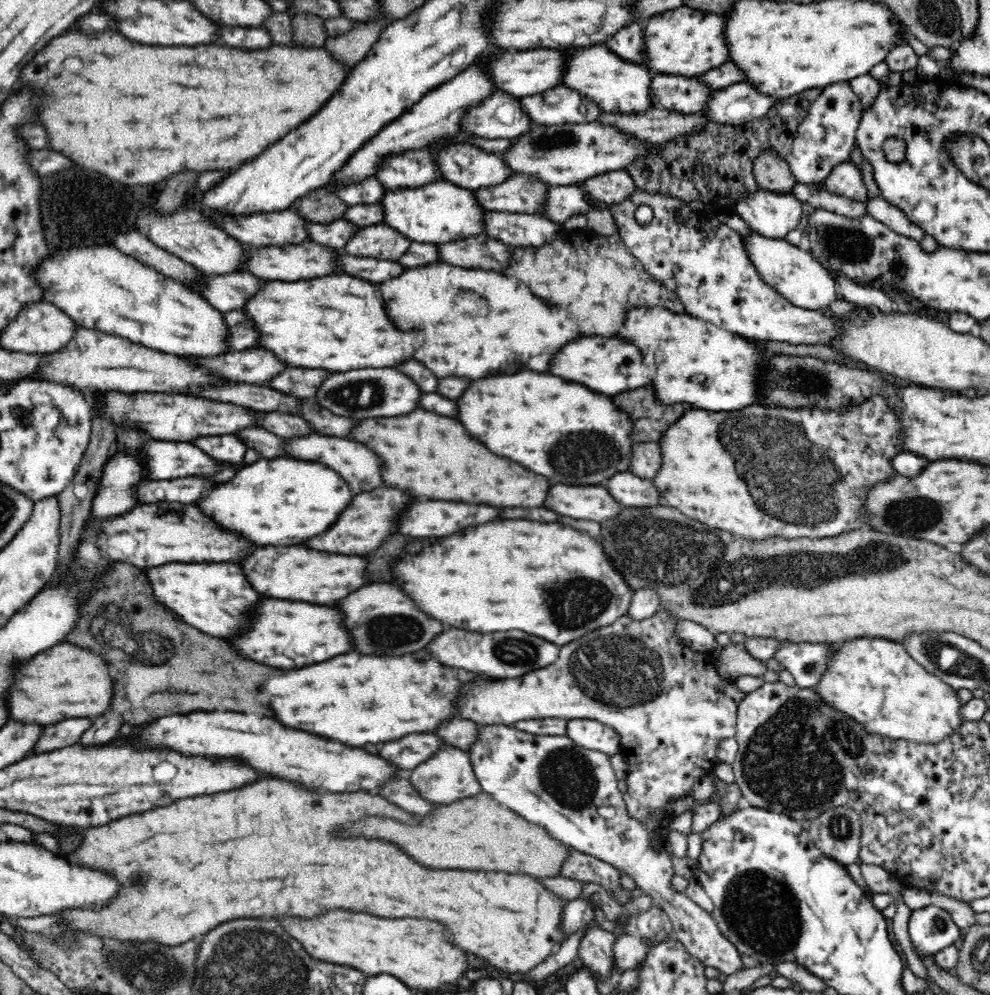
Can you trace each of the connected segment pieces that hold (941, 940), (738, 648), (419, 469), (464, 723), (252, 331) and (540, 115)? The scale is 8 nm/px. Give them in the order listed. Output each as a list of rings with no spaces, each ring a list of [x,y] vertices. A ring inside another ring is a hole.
[[[926,906],[914,910],[908,922],[908,936],[912,940],[918,958],[934,956],[940,950],[954,946],[962,930],[950,916],[950,912],[938,906]]]
[[[738,642],[738,644],[732,644],[732,646],[724,648],[722,658],[718,658],[718,672],[724,678],[736,680],[742,674],[764,678],[770,670],[768,670],[764,660],[758,660],[748,652],[746,644]]]
[[[416,410],[408,416],[396,416],[396,418],[366,418],[358,430],[354,430],[354,438],[370,446],[374,452],[380,454],[386,462],[386,482],[394,484],[402,490],[412,492],[414,496],[428,496],[430,500],[446,500],[446,502],[470,502],[470,504],[492,504],[492,506],[524,506],[524,508],[542,508],[544,500],[548,498],[550,480],[540,478],[534,472],[528,472],[522,464],[516,464],[514,460],[500,458],[492,454],[484,442],[480,442],[476,436],[470,436],[464,424],[458,420],[428,412],[428,410]]]
[[[456,718],[456,720],[444,722],[438,730],[434,730],[434,734],[444,738],[450,746],[470,752],[470,748],[476,744],[476,740],[480,736],[480,724],[476,724],[472,720]]]
[[[232,310],[232,312],[226,312],[224,318],[226,318],[226,324],[228,324],[230,348],[234,352],[260,348],[260,332],[246,312]]]
[[[568,86],[550,88],[544,94],[524,98],[522,108],[530,120],[540,126],[592,124],[598,122],[604,112],[594,100],[588,100],[588,96]]]

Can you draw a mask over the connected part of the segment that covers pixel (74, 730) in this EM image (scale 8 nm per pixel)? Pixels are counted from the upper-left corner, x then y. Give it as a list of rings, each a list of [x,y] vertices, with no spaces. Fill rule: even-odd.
[[[70,718],[70,720],[62,720],[58,724],[52,726],[44,726],[42,736],[34,748],[36,754],[44,752],[54,752],[54,750],[62,750],[68,746],[76,746],[80,736],[90,730],[92,726],[92,718]]]

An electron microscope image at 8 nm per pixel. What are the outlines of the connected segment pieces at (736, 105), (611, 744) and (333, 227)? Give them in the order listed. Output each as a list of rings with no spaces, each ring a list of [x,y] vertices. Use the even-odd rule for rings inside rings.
[[[748,82],[732,84],[724,90],[718,90],[710,108],[706,108],[702,114],[706,114],[716,124],[744,124],[758,118],[768,116],[772,108],[776,108],[782,100],[768,96],[766,92],[760,92]]]
[[[570,720],[568,736],[582,748],[592,752],[604,752],[610,758],[620,754],[620,736],[614,728],[598,720]]]
[[[336,220],[330,224],[312,224],[308,222],[308,232],[310,232],[310,240],[316,244],[322,244],[326,248],[334,248],[334,250],[342,250],[346,248],[346,244],[350,242],[350,238],[360,232],[362,228],[348,222],[348,220]]]

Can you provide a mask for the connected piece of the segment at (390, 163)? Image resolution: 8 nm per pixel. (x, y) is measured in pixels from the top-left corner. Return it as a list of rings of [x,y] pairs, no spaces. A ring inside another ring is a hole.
[[[408,150],[404,154],[396,154],[382,162],[382,170],[378,180],[386,186],[386,190],[396,192],[400,188],[422,188],[432,182],[446,180],[440,162],[428,150]]]

